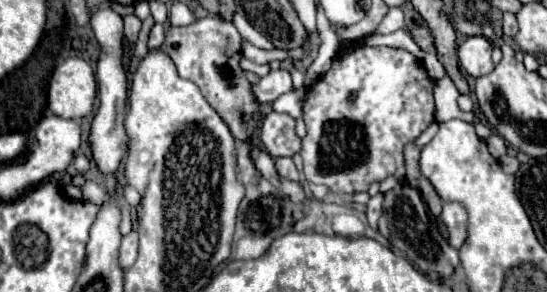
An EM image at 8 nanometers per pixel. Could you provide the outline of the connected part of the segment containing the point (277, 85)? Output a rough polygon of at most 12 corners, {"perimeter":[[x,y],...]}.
{"perimeter":[[270,70],[252,84],[262,104],[292,90],[290,70]]}

